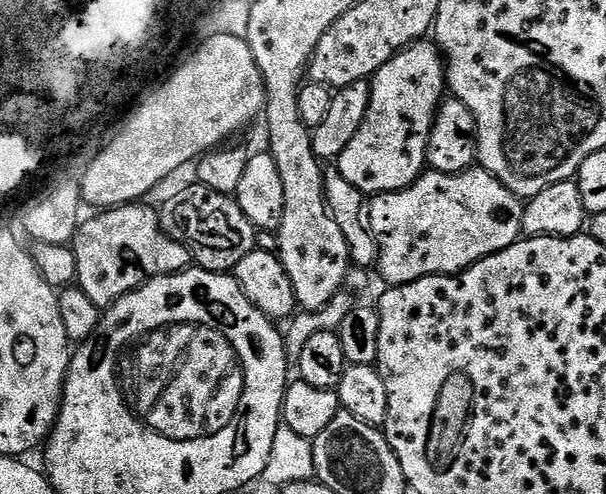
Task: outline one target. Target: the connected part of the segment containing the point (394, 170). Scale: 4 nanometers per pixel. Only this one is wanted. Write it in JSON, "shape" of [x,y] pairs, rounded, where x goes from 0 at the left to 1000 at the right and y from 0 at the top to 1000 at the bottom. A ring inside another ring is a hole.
{"shape":[[[696,81],[685,85],[680,93],[673,93],[670,101],[660,101],[645,121],[639,121],[639,130],[632,130],[632,138],[625,138],[616,148],[609,178],[609,217],[606,219],[606,235],[599,235],[599,251],[592,259],[592,267],[586,267],[579,291],[573,291],[573,300],[566,300],[566,308],[556,318],[556,322],[553,322],[556,346],[566,356],[566,364],[573,364],[573,372],[592,381],[596,391],[604,397],[644,393],[647,385],[663,385],[680,372],[680,368],[703,342],[705,330],[701,318],[705,316],[708,269],[715,257],[715,245],[721,233],[721,223],[726,219],[736,190],[738,168],[734,164],[734,130],[731,123],[731,111],[713,83]]]}

